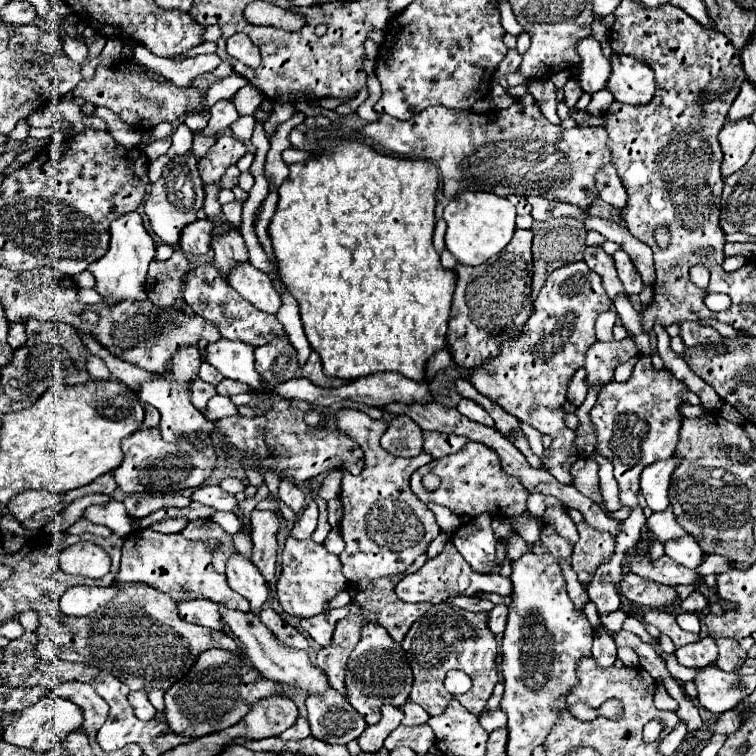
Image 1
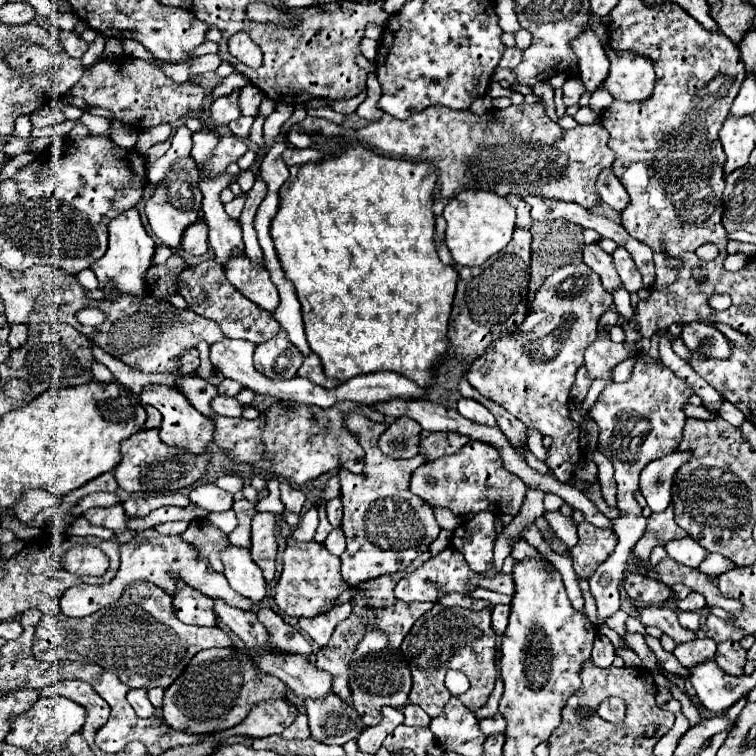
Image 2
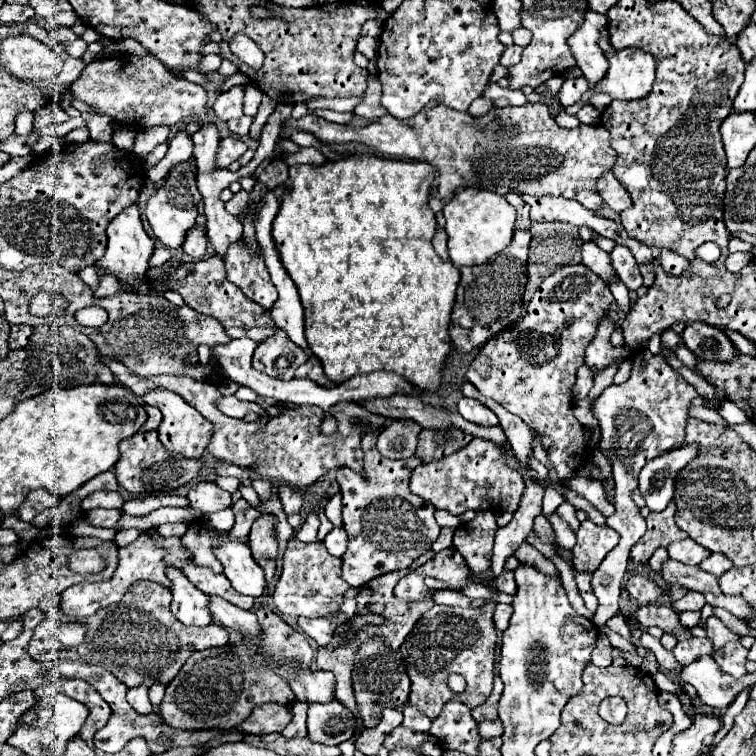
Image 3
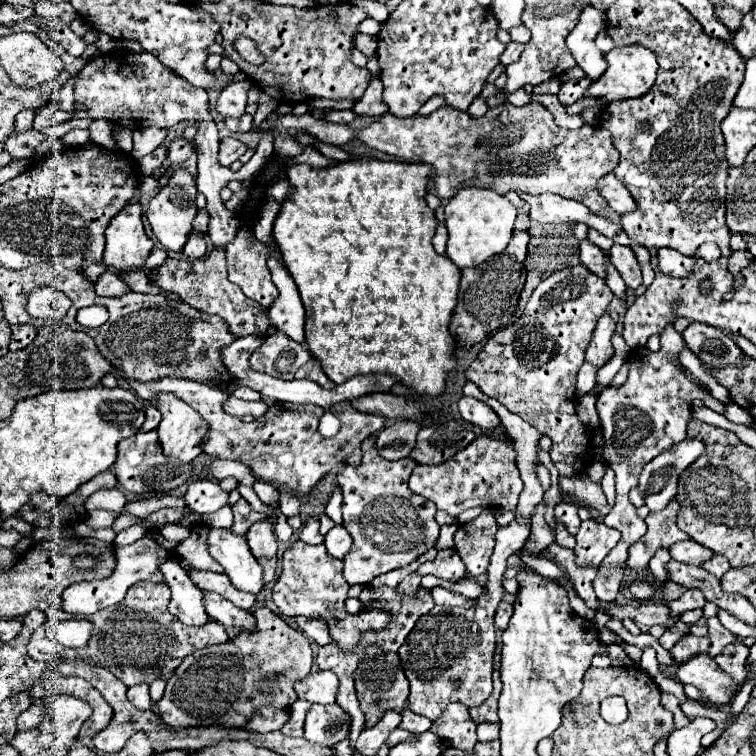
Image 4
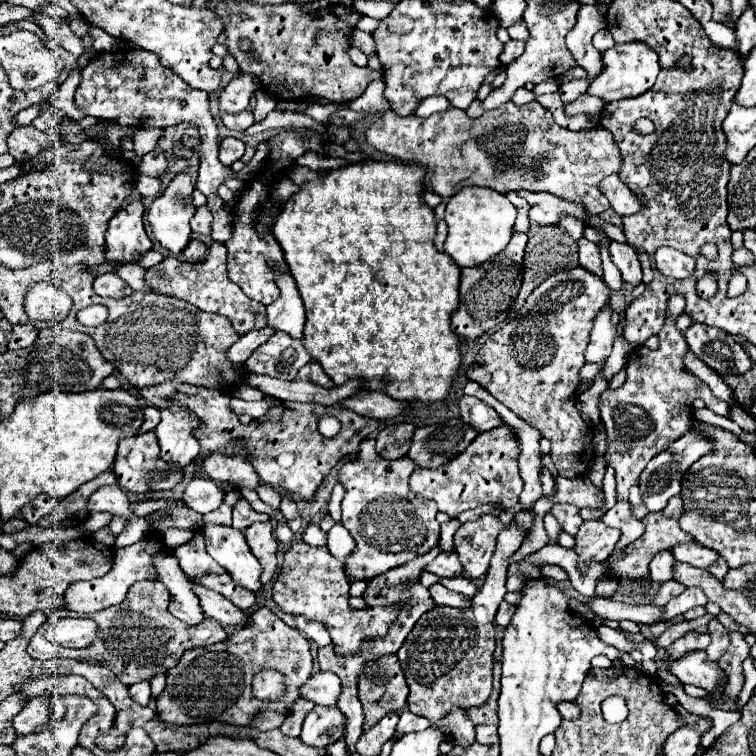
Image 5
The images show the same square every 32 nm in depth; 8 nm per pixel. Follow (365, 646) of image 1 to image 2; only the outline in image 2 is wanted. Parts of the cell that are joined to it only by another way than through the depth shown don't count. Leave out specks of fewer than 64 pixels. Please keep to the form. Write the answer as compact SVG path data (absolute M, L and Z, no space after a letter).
M376 628L364 630L364 638L358 642L356 650L352 652L348 686L352 690L352 706L362 716L366 726L376 726L380 722L382 706L394 706L394 708L406 706L412 688L410 668L406 658L402 656L402 650L394 648L382 630Z

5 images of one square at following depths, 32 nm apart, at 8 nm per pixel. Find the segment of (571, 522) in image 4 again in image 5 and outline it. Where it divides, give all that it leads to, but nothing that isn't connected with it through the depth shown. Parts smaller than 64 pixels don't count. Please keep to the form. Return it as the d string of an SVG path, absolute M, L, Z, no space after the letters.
M554 504L552 514L556 516L558 524L560 524L570 536L576 536L578 528L580 528L580 524L582 524L582 518L580 518L576 506L572 506L572 504Z

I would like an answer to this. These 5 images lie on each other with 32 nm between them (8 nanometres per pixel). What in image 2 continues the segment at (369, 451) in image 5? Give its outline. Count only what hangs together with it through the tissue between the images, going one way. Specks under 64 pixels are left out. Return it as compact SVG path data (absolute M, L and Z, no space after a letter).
M348 412L344 416L344 428L356 434L366 452L362 474L340 470L340 500L344 504L340 528L346 536L346 550L340 556L342 576L350 586L356 586L370 578L406 570L422 552L428 550L432 540L438 538L440 526L430 504L424 504L424 500L414 496L408 488L412 472L420 464L428 462L426 456L418 454L410 460L386 458L378 448L378 438L386 430L386 424L376 424L358 412Z

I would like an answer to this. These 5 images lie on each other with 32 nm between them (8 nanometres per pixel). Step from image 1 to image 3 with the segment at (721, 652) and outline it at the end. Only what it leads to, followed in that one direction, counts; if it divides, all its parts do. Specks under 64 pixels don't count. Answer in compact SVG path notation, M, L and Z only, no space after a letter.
M728 642L716 652L714 660L722 672L726 672L730 676L744 676L746 674L746 670L744 670L746 656L748 656L748 650L740 642Z

